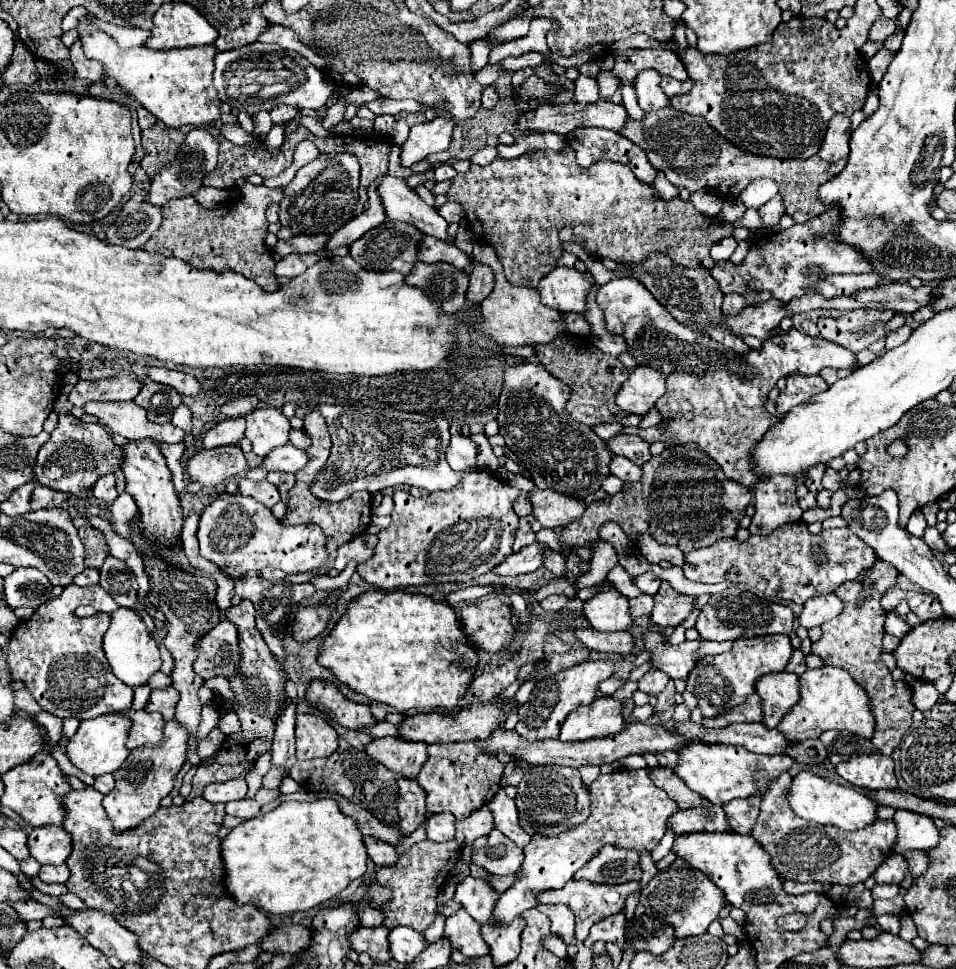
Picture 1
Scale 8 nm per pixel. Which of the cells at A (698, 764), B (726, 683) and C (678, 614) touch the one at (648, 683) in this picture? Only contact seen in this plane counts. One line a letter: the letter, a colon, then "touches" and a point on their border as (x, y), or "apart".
A: apart
B: apart
C: apart

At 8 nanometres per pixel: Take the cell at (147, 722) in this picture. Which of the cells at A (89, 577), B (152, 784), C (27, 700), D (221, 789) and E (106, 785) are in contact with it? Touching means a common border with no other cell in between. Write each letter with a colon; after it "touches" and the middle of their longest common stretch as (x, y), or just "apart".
A: apart
B: touches (152, 744)
C: apart
D: apart
E: apart

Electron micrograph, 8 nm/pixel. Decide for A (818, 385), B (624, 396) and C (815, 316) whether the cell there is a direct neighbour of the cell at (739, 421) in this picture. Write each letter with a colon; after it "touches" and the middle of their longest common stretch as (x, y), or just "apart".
A: touches (802, 374)
B: touches (662, 372)
C: touches (826, 339)

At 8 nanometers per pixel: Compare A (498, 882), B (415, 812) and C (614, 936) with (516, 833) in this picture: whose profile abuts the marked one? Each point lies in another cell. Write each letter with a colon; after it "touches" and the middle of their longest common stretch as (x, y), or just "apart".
A: apart
B: apart
C: apart

